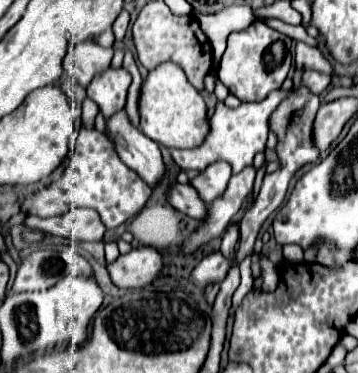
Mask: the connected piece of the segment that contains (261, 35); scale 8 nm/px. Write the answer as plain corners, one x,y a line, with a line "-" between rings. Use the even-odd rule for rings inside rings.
254,22
250,28
230,34
228,48
220,60
218,76
230,94
240,98
240,102
262,102
286,80
292,66
290,48
292,38
268,28
264,22

